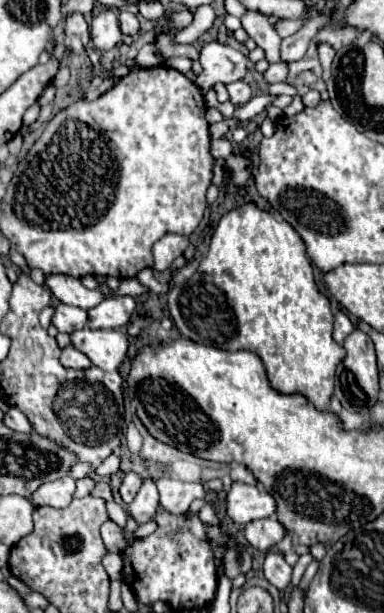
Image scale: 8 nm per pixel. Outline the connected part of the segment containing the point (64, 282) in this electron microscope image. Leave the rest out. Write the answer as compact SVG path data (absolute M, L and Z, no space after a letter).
M49 275L45 281L45 287L49 287L49 291L55 295L57 301L75 305L81 309L91 309L105 299L105 295L99 289L89 291L81 285L79 279L75 279L75 277L71 279L65 275Z

